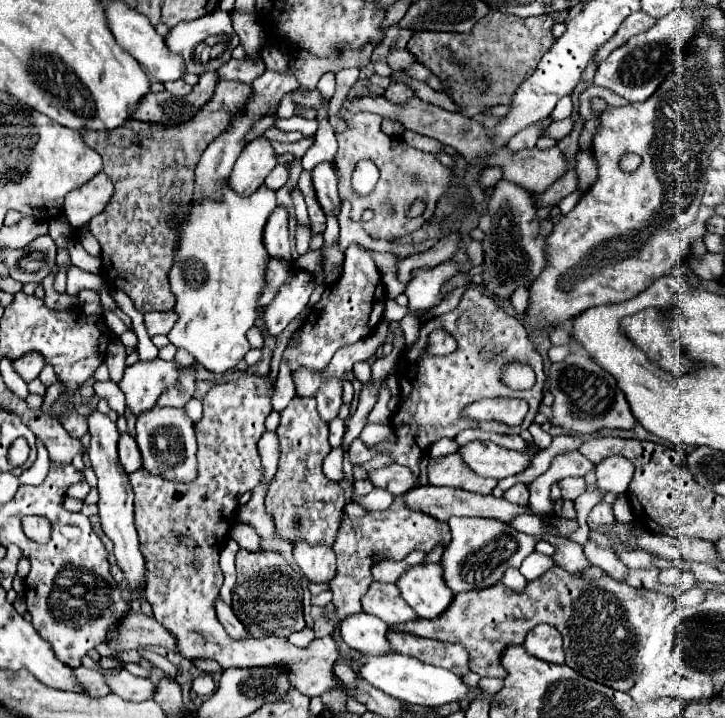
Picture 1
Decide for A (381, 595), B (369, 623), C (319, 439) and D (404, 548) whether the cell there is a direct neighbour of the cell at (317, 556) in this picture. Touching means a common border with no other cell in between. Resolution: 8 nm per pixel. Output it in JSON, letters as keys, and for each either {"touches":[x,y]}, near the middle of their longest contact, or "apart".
{"A":"apart","B":"apart","C":{"touches":[311,543]},"D":{"touches":[335,563]}}

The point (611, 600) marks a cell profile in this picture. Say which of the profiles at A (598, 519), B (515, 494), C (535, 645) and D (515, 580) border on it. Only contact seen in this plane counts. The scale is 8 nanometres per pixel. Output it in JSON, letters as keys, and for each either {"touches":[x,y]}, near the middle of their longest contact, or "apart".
{"A":"apart","B":"apart","C":{"touches":[557,629]},"D":{"touches":[513,590]}}

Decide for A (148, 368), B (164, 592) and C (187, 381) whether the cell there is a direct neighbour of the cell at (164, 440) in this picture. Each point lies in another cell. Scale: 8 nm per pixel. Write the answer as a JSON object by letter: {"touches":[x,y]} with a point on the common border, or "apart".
{"A":{"touches":[146,410]},"B":{"touches":[196,460]},"C":{"touches":[169,406]}}

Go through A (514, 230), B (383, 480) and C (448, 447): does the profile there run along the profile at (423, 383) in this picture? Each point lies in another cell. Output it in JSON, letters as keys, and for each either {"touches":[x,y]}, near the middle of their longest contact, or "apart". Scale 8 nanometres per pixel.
{"A":{"touches":[490,295]},"B":{"touches":[407,467]},"C":{"touches":[438,439]}}

